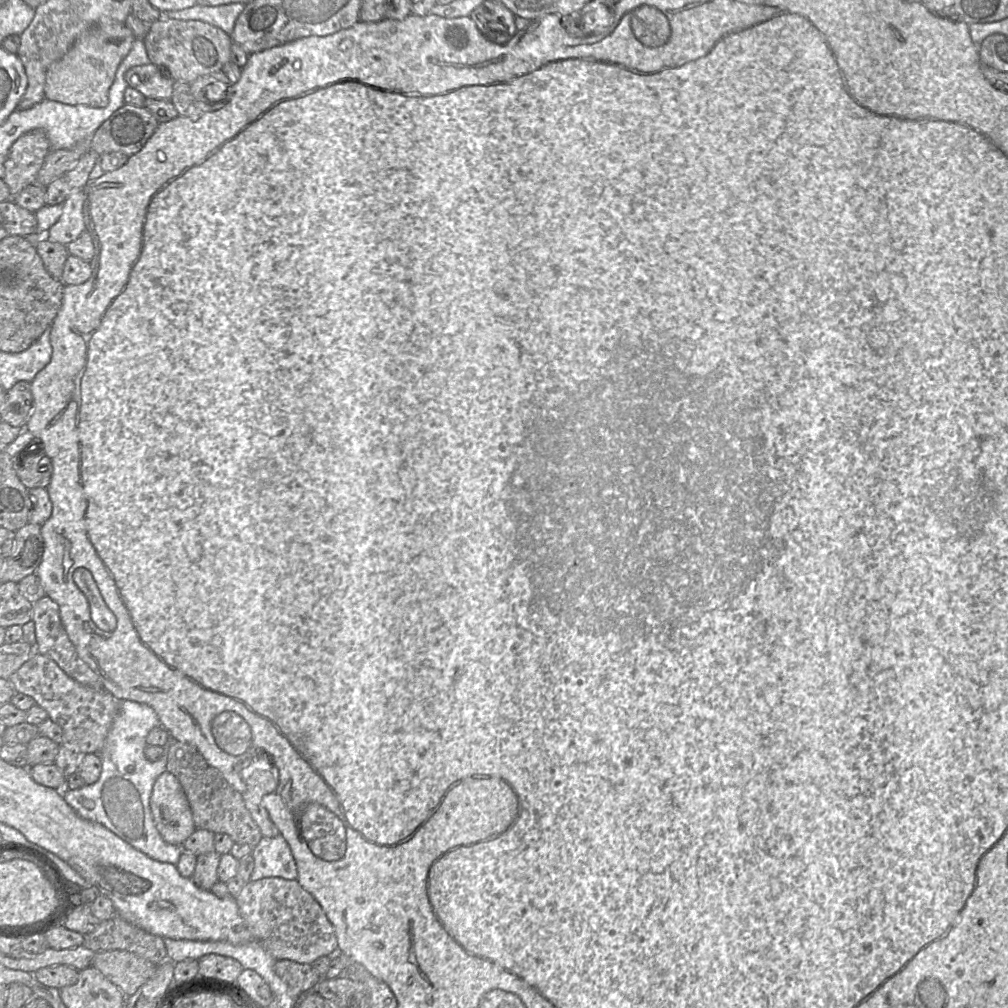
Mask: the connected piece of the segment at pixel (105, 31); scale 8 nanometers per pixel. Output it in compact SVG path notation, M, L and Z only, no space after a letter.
M102 19L85 30L66 54L52 63L46 71L45 98L69 105L106 107L109 90L122 60L130 52L135 41L133 32L125 23Z

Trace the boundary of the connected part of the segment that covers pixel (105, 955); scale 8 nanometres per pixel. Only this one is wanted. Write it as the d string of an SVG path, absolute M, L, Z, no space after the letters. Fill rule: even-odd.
M124 950L96 952L92 966L118 986L125 996L133 995L155 973L158 964Z

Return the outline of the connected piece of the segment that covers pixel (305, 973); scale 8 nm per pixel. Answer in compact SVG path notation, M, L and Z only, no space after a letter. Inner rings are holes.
M288 959L277 960L274 971L287 985L301 993L312 990L321 980L321 976L311 964L302 964Z

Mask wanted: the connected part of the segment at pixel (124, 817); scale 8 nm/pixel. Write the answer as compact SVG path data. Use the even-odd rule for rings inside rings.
M131 700L118 701L119 710L98 752L102 761L99 779L79 789L64 788L61 796L81 818L101 824L154 860L176 865L183 849L162 839L150 809L153 785L156 779L167 771L166 747L164 755L155 761L149 761L144 754L147 746L146 737L151 729L160 725L159 718L146 704Z

